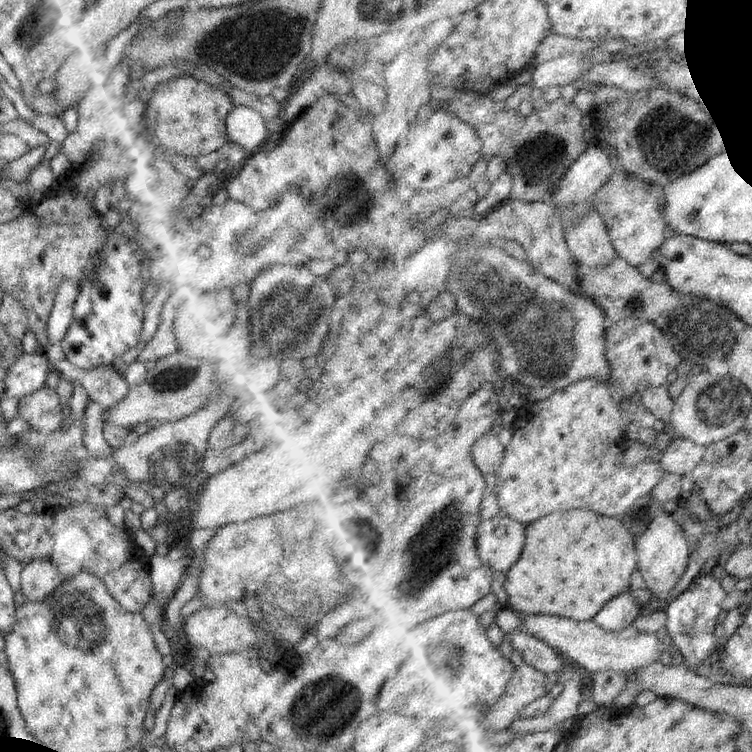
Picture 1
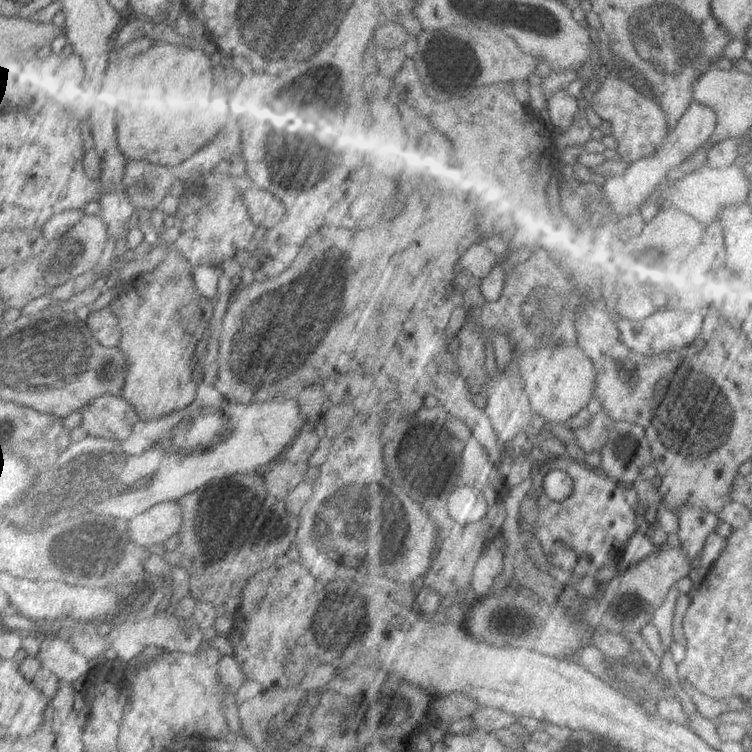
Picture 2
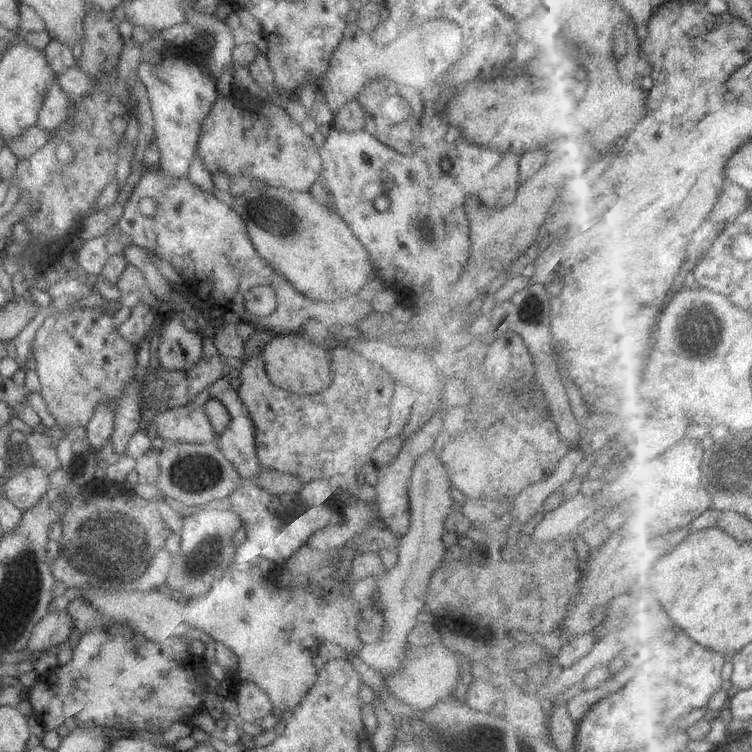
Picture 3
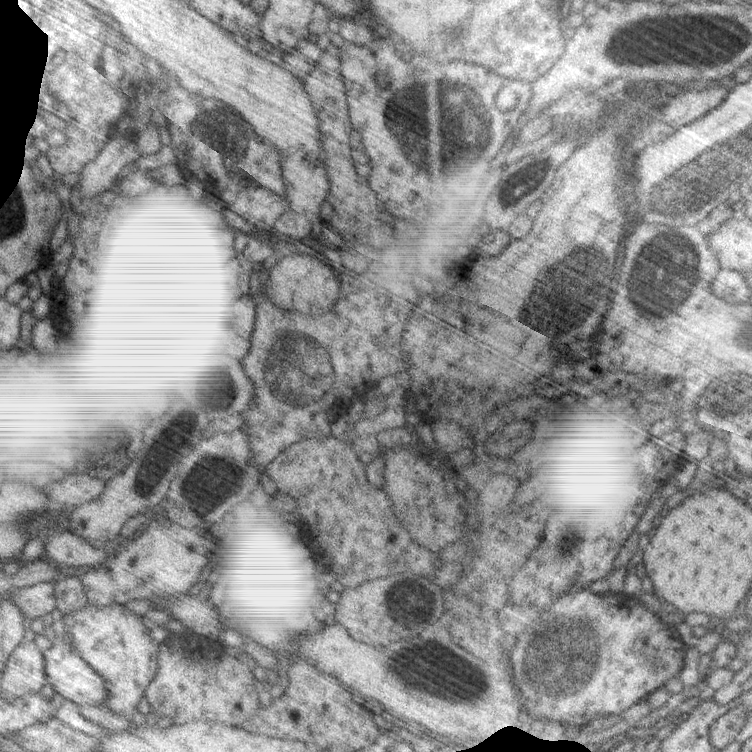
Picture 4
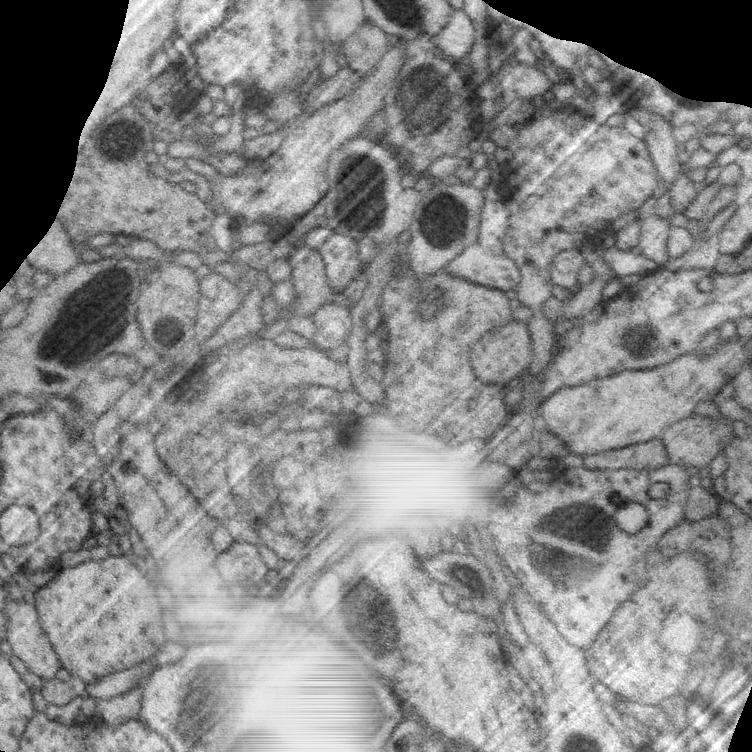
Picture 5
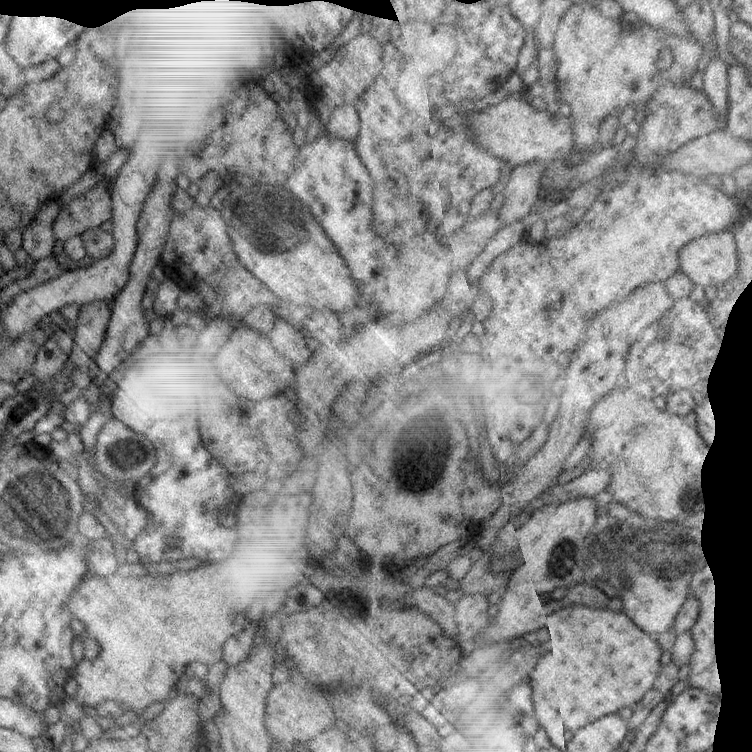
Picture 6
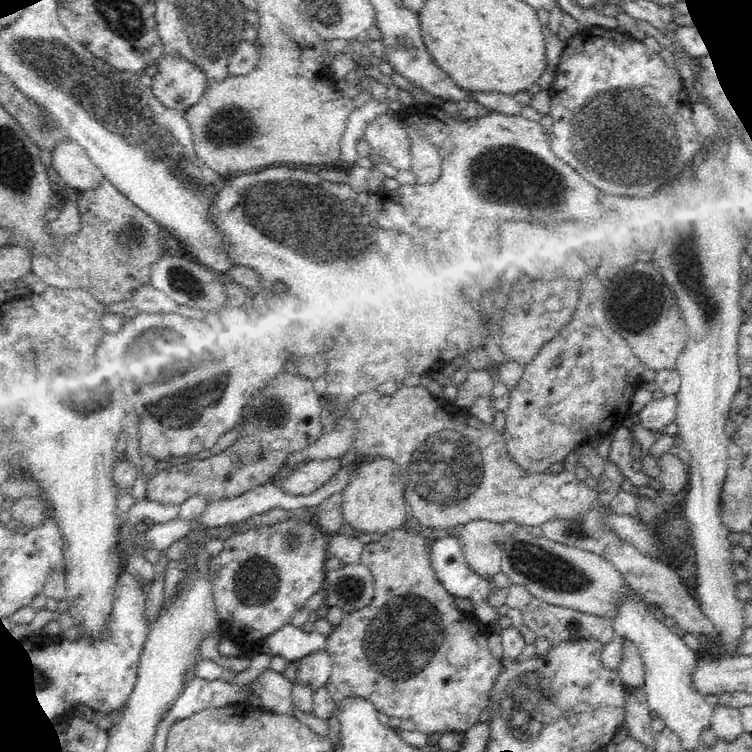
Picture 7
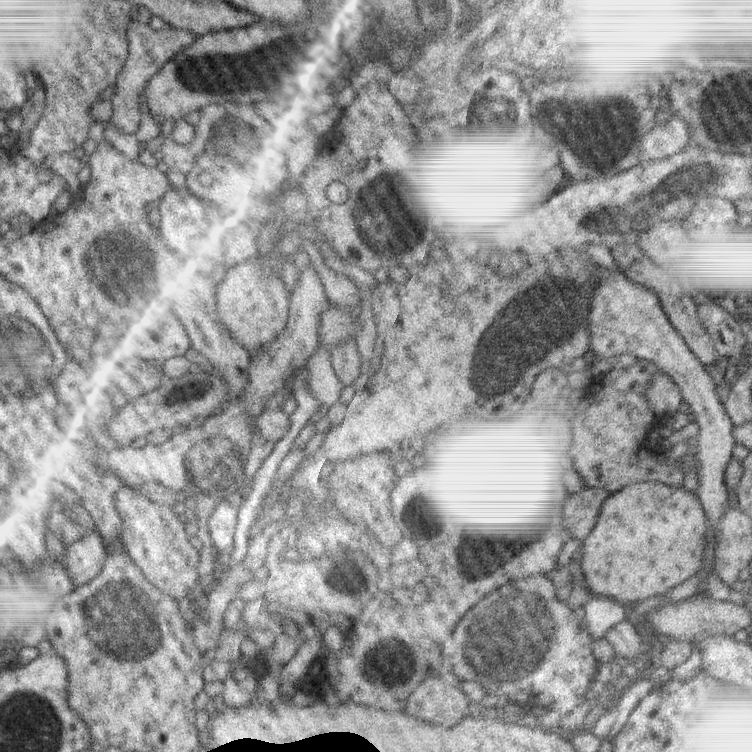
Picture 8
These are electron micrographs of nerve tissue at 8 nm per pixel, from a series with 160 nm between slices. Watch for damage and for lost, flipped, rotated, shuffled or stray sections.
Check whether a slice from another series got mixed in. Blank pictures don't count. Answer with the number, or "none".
none

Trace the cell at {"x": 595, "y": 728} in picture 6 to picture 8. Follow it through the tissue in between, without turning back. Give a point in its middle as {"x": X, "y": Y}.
{"x": 737, "y": 547}

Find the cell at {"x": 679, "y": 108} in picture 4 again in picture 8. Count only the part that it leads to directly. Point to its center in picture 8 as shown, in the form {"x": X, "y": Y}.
{"x": 666, "y": 140}

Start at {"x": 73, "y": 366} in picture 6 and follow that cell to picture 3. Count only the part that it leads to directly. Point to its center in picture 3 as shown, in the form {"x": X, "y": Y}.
{"x": 136, "y": 328}

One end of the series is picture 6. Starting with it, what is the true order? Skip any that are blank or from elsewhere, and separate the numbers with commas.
6, 3, 5, 4, 7, 2, 8, 1

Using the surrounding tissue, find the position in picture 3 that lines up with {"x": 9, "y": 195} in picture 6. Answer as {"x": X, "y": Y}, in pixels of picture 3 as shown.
{"x": 36, "y": 239}

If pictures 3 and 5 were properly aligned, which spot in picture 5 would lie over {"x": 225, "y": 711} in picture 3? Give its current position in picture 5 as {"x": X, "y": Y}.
{"x": 206, "y": 123}

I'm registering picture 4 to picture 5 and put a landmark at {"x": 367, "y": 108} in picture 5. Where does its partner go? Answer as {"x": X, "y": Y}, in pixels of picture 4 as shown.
{"x": 135, "y": 499}

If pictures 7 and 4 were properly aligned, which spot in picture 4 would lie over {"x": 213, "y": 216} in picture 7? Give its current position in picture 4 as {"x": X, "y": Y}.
{"x": 583, "y": 222}

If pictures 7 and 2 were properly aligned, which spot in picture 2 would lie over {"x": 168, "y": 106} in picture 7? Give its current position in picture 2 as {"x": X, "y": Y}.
{"x": 111, "y": 427}

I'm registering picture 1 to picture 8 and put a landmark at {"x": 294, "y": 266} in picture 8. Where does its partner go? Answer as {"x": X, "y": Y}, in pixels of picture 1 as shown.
{"x": 248, "y": 253}

